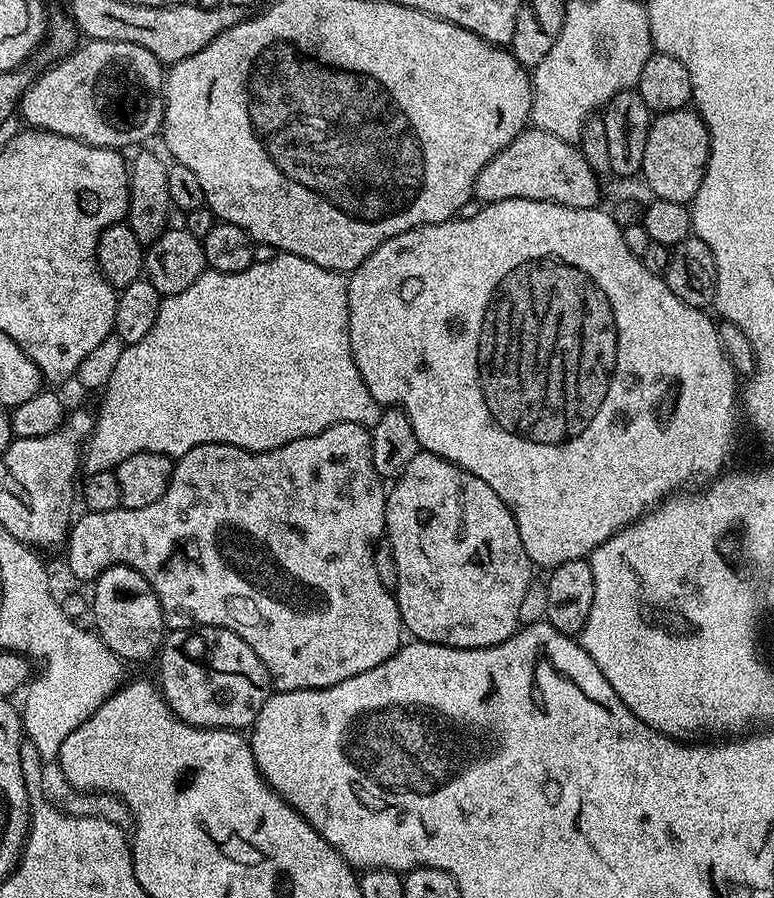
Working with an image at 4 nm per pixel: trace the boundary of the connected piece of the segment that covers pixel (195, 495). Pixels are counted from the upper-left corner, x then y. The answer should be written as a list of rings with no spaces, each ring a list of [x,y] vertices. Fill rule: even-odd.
[[[335,424],[310,438],[298,438],[298,442],[290,442],[269,452],[248,452],[226,444],[199,444],[173,463],[170,486],[166,486],[166,494],[162,494],[158,502],[150,502],[150,506],[141,508],[121,506],[105,512],[85,511],[84,517],[81,520],[79,517],[68,533],[68,568],[78,579],[92,582],[111,564],[129,564],[138,570],[138,574],[142,574],[142,578],[146,578],[146,582],[150,582],[152,592],[162,606],[164,623],[169,629],[199,626],[225,628],[238,634],[238,638],[242,638],[242,642],[246,642],[246,646],[250,646],[250,650],[262,658],[262,666],[266,666],[273,689],[277,692],[329,688],[338,682],[346,682],[346,678],[366,674],[366,670],[374,670],[374,666],[382,666],[386,658],[402,647],[406,636],[396,597],[390,589],[380,584],[378,570],[374,566],[376,545],[385,535],[385,499],[385,481],[381,480],[378,470],[374,470],[372,461],[372,434],[363,424]]]

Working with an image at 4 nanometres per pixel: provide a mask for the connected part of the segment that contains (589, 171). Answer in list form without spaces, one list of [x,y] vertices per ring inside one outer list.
[[[529,126],[510,142],[504,150],[494,154],[476,179],[475,199],[481,205],[526,198],[527,200],[552,200],[562,206],[571,208],[594,208],[600,201],[600,180],[588,160],[579,152],[576,144],[566,142],[562,138],[554,138],[554,134],[546,134],[546,130]]]

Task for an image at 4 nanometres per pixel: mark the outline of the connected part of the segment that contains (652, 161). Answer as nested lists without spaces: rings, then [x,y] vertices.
[[[691,107],[679,108],[673,112],[661,112],[655,117],[646,138],[646,158],[642,169],[642,177],[655,199],[687,205],[698,194],[698,186],[704,177],[708,165],[708,128],[700,113]]]

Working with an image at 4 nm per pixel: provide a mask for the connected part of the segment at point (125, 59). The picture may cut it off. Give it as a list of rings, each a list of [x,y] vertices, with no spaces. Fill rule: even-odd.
[[[88,40],[29,83],[18,112],[29,129],[62,134],[99,148],[125,150],[161,131],[165,75],[165,65],[134,42]]]

